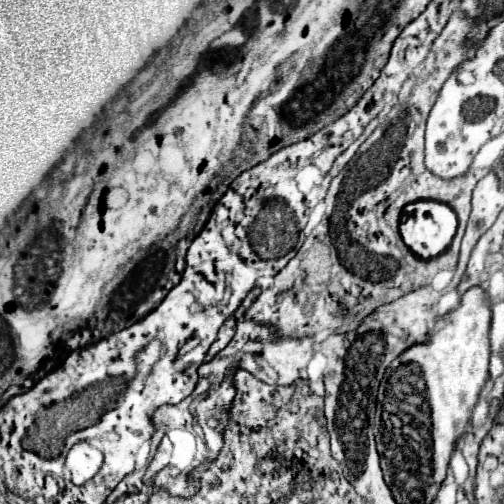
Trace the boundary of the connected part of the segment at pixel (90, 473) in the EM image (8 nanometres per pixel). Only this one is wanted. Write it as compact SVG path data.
M76 442L66 456L66 468L70 470L72 482L84 484L90 478L94 478L94 474L102 466L102 460L102 452L90 442Z

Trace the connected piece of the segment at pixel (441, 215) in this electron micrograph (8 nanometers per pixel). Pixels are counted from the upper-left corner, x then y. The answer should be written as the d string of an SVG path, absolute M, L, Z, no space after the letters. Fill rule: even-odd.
M418 200L404 208L400 234L416 256L432 258L450 246L456 226L456 214L448 204L438 200Z

